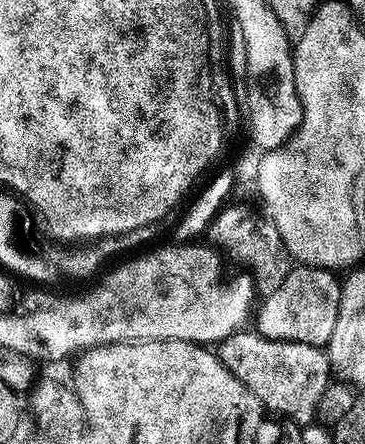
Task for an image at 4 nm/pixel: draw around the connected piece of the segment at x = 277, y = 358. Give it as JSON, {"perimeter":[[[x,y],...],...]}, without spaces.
{"perimeter":[[[242,328],[216,343],[215,353],[227,372],[239,379],[261,401],[266,411],[289,414],[285,416],[298,424],[314,421],[319,400],[331,381],[329,356],[322,347],[271,340],[252,329]]]}

